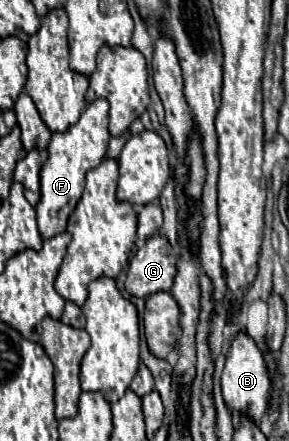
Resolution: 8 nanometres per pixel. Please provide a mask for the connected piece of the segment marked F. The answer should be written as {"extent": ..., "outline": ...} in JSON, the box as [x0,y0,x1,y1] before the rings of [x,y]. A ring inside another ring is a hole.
{"extent":[36,100,108,240],"outline":[[[94,100],[80,114],[80,120],[66,132],[54,132],[48,146],[48,160],[40,172],[40,202],[36,206],[38,230],[44,240],[54,238],[66,230],[68,216],[74,212],[84,192],[86,172],[96,168],[108,150],[108,102]]]}

